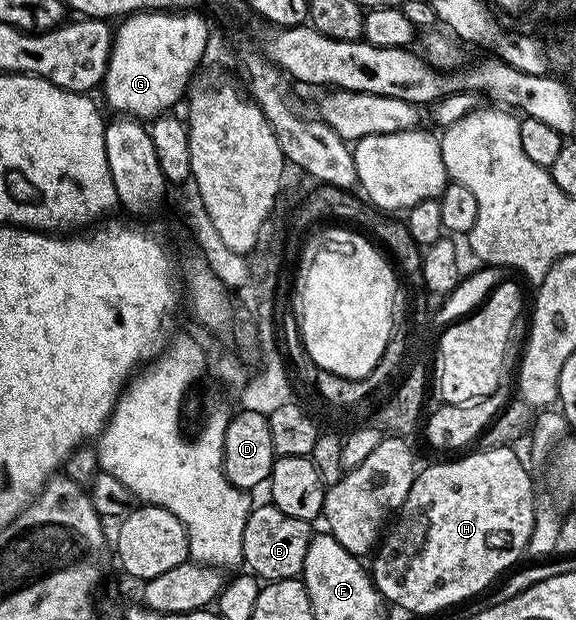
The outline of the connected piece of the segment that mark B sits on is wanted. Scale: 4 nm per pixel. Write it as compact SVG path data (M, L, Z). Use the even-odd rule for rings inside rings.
M273 505L255 506L244 525L242 562L249 574L262 581L297 579L304 569L304 553L312 538L311 524L300 517L288 517Z

